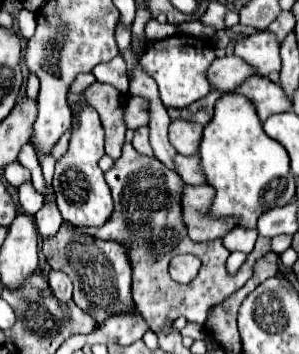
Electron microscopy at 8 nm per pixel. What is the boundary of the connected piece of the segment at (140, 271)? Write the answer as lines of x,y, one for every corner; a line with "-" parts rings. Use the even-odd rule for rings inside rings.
131,144
123,146
121,158
113,164
111,170
105,172
105,180
113,192
115,210
111,218
93,230
79,230
91,234
101,240
117,240
123,242
129,250
129,258
133,264
133,302
139,312
147,320
153,332
159,332
165,322
175,320
177,316
185,316
191,322
205,322
209,310
237,292
251,276
255,263
269,252
269,238
256,240
253,251
247,255
246,261
237,272
235,280
225,270
225,260
229,256
227,248
221,240
213,242
193,242
187,236
187,228
181,218
181,194
183,180
179,174
165,168
155,156
147,158
135,152
-
175,254
195,254
201,264
201,278
183,286
169,278
169,260

